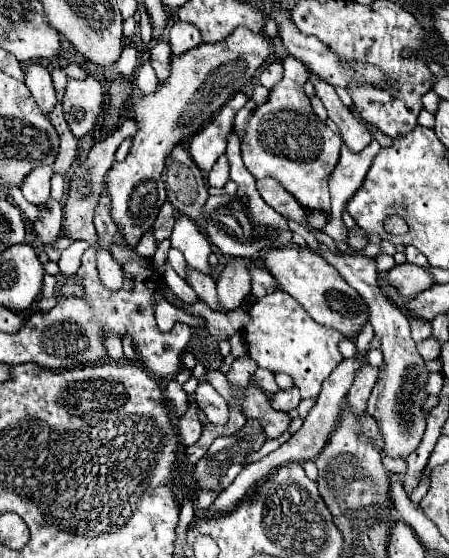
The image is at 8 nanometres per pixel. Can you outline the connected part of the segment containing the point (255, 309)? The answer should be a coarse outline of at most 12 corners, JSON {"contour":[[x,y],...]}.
{"contour":[[283,290],[259,298],[243,328],[259,368],[317,398],[343,360],[339,330]]}

